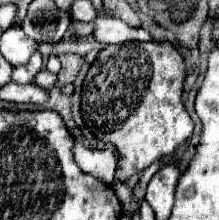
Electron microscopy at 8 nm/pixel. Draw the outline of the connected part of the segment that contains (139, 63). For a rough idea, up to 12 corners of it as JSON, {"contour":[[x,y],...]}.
{"contour":[[111,44],[81,114],[117,148],[117,182],[191,136],[183,58]]}

